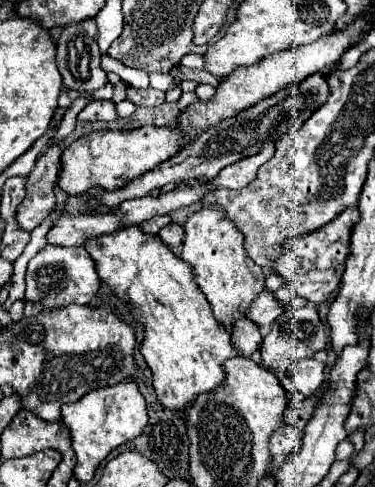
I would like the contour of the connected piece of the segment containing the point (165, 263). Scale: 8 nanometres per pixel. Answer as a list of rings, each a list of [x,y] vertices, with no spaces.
[[[127,226],[115,234],[87,240],[85,250],[95,260],[101,280],[105,280],[121,300],[127,300],[133,306],[135,316],[145,324],[145,340],[141,346],[141,354],[145,356],[153,372],[153,388],[157,400],[163,402],[163,406],[167,406],[169,410],[175,410],[179,418],[185,418],[185,410],[195,402],[199,394],[211,392],[223,384],[223,362],[229,358],[243,356],[239,348],[233,346],[231,332],[211,314],[209,302],[203,298],[191,278],[191,266],[185,264],[177,254],[173,254],[173,250],[169,250],[169,246],[165,246],[157,236],[141,232],[139,226]]]

